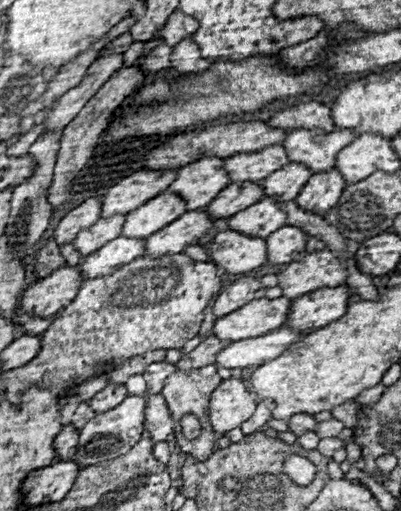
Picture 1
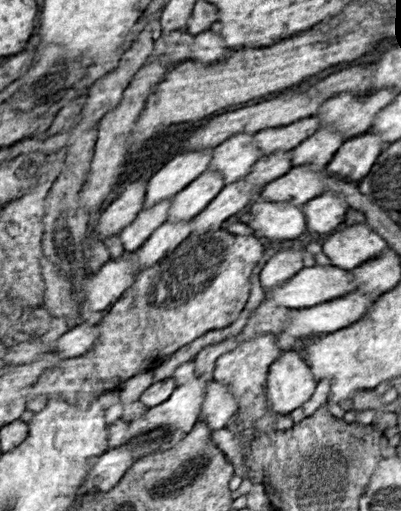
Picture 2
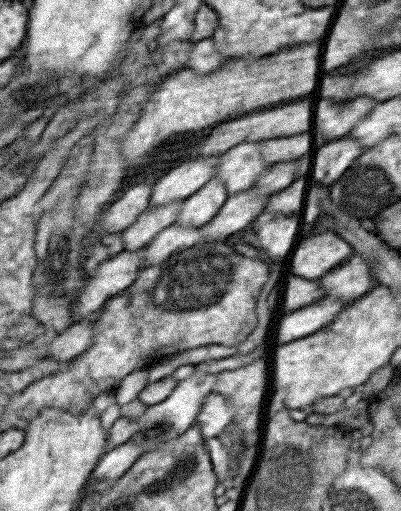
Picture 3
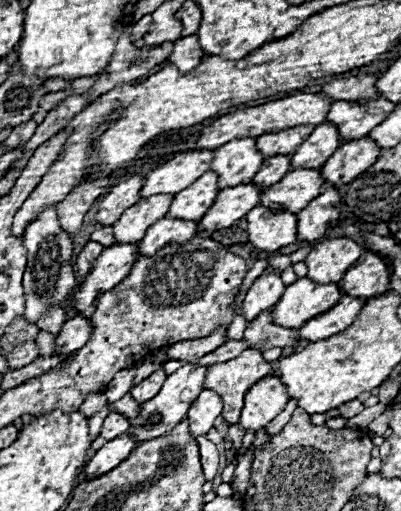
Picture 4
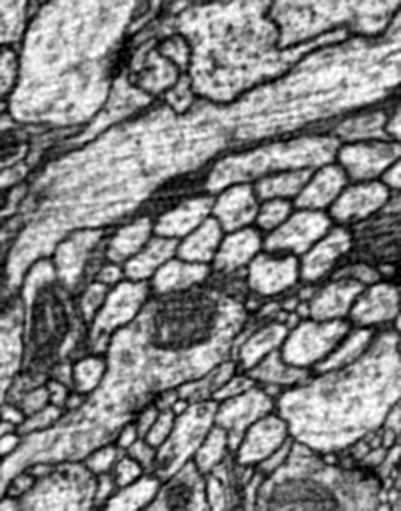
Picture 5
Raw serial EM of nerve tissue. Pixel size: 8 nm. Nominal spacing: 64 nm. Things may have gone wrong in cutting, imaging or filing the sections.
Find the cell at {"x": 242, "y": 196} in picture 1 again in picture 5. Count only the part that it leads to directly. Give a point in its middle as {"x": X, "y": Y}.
{"x": 274, "y": 212}

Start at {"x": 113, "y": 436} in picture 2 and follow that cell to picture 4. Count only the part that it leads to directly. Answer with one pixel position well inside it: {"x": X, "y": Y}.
{"x": 115, "y": 424}

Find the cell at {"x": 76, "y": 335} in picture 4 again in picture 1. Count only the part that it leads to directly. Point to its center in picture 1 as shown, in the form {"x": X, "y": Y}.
{"x": 25, "y": 349}

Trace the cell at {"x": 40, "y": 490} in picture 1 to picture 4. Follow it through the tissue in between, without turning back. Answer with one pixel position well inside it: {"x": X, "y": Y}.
{"x": 109, "y": 457}

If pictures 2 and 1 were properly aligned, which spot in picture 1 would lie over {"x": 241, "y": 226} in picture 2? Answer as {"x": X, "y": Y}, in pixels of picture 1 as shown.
{"x": 203, "y": 253}

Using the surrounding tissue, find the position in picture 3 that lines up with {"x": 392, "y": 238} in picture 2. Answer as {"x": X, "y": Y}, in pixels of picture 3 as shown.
{"x": 360, "y": 246}

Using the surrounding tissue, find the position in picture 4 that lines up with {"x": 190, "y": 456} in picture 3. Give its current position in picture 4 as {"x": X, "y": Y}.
{"x": 178, "y": 453}

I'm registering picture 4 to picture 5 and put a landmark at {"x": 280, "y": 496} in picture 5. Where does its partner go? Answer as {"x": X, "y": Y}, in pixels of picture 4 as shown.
{"x": 277, "y": 464}

